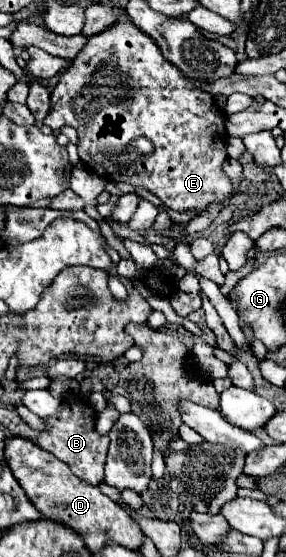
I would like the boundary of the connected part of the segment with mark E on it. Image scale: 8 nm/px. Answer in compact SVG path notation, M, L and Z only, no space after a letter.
M120 17L116 25L112 25L110 29L106 29L104 33L100 35L94 35L88 39L86 47L82 49L82 53L78 53L78 57L74 59L74 63L60 75L60 81L58 85L54 87L52 95L50 95L50 113L48 117L44 119L44 125L52 127L54 131L58 131L60 127L64 125L70 125L78 131L78 153L80 153L80 159L84 161L84 165L94 171L96 175L100 175L102 179L106 181L126 181L126 183L132 183L134 187L140 187L140 189L146 189L150 191L152 195L160 197L164 201L164 205L168 205L170 209L174 211L194 211L196 215L204 213L212 203L220 203L228 197L230 193L230 179L224 175L222 171L222 163L226 161L226 129L224 129L224 123L226 123L226 115L222 113L222 109L218 105L214 105L214 97L212 95L206 95L206 91L198 91L188 77L182 75L182 71L178 71L178 67L174 67L172 63L168 63L158 45L154 41L150 41L146 37L146 33L142 33L130 19L126 17Z

